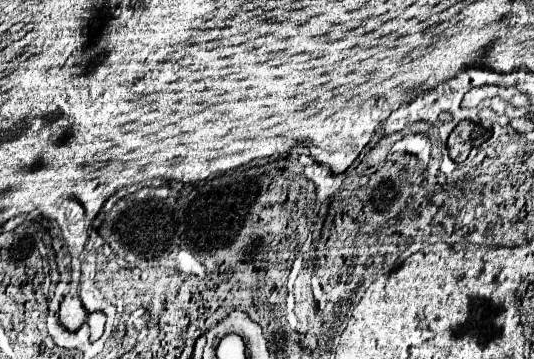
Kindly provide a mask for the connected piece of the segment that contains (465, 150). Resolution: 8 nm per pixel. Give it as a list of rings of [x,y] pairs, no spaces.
[[[462,121],[462,123],[456,125],[456,129],[448,137],[448,151],[450,151],[450,157],[456,163],[462,163],[468,157],[468,153],[470,153],[472,129],[474,129],[472,121]]]

